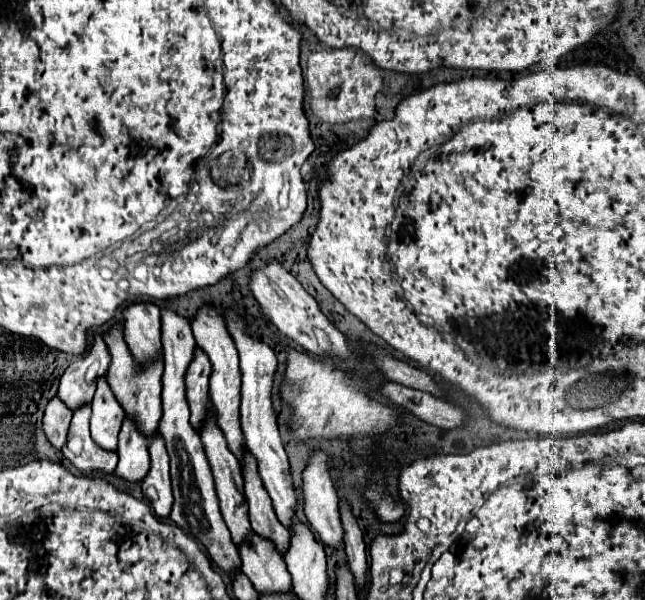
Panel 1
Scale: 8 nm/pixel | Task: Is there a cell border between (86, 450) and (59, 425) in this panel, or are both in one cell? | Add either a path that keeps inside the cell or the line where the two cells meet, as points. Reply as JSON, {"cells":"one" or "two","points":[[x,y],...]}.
{"cells":"two","points":[[60,453],[61,449],[66,445],[67,442],[68,432],[73,418],[73,412]]}

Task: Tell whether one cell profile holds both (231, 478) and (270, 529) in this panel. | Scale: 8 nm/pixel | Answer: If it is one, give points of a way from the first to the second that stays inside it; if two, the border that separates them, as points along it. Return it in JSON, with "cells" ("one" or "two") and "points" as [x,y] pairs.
{"cells":"two","points":[[242,466],[244,492],[248,503],[249,519],[251,522],[251,527],[254,529],[254,533]]}

